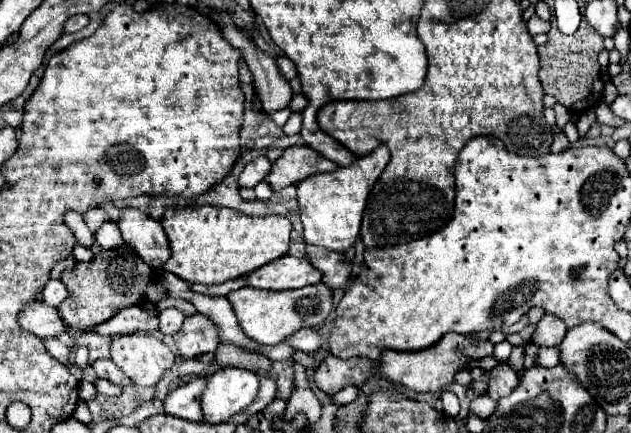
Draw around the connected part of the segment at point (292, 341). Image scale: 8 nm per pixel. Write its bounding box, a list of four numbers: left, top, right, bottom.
[285,329,321,353]

